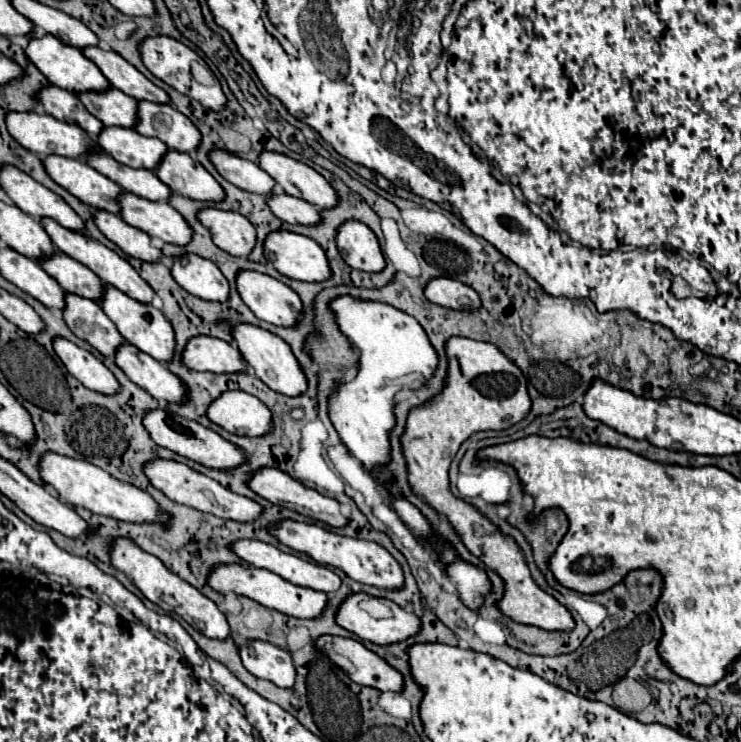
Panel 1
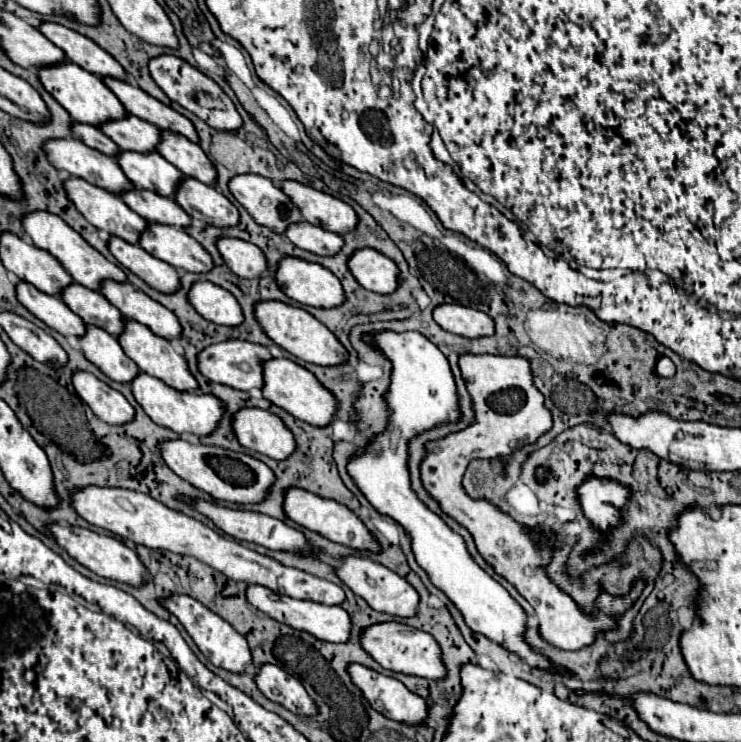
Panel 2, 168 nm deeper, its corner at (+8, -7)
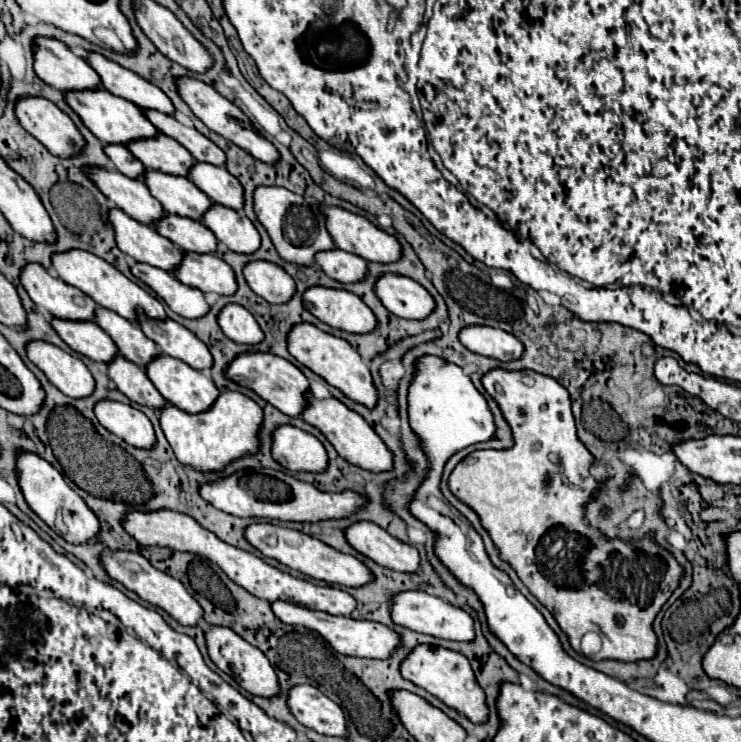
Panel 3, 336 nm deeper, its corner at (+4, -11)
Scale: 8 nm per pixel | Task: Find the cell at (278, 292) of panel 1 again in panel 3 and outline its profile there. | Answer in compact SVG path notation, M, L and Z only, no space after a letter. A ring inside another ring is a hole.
M301 322L301 324L291 326L291 330L287 334L287 350L303 366L307 366L309 370L313 370L321 378L325 378L331 386L339 388L351 400L355 400L359 404L365 404L369 408L375 406L375 402L377 402L377 390L373 386L369 366L353 350L353 346L347 340L343 340L339 336L333 336L333 334L327 334L327 332L319 330L317 326L309 324L309 322Z

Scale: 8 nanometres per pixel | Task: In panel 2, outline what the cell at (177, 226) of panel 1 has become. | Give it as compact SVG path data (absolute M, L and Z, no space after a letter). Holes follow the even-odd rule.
M149 224L149 228L141 234L139 244L155 258L175 268L183 268L185 272L203 274L213 268L211 254L195 238L179 228Z

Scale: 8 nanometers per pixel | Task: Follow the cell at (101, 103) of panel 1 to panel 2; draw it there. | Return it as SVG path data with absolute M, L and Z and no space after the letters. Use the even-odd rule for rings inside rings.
M127 116L127 120L111 120L103 124L101 132L115 140L115 144L129 152L155 152L161 140L161 130L137 116Z

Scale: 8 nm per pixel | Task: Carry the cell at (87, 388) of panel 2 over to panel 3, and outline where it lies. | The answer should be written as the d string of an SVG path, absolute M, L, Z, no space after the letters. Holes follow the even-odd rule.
M103 398L95 404L95 416L103 428L137 448L153 448L155 432L149 418L123 402Z

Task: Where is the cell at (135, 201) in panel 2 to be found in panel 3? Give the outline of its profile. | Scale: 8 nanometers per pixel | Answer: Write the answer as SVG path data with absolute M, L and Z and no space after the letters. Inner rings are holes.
M165 214L153 226L161 236L169 238L181 250L215 252L215 248L217 248L215 234L197 220L177 216L177 214Z

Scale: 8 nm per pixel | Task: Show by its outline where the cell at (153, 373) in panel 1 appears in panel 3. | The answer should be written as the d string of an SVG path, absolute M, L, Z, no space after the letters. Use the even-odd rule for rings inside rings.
M223 392L209 410L199 414L183 412L173 404L159 408L159 422L175 456L197 470L221 470L231 460L257 452L257 430L261 420L261 408L241 392Z

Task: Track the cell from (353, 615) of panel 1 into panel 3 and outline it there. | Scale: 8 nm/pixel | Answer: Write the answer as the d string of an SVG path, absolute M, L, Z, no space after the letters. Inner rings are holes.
M417 644L407 658L403 658L401 666L401 676L421 688L425 688L427 692L431 692L433 696L437 696L439 700L443 700L447 706L455 708L457 712L465 714L471 722L485 722L487 720L487 706L485 706L485 694L483 690L477 686L473 670L469 666L469 660L459 654L453 652L449 648L433 648L429 644Z

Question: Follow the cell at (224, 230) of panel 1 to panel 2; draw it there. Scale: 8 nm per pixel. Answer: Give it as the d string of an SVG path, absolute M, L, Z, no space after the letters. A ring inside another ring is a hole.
M223 238L217 244L225 264L239 276L239 278L259 278L267 270L267 258L263 252L245 240L231 240Z

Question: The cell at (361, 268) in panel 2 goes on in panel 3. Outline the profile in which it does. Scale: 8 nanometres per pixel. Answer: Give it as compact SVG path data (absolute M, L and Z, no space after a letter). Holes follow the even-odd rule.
M383 274L375 282L375 294L381 304L399 318L421 320L435 308L431 294L403 274Z

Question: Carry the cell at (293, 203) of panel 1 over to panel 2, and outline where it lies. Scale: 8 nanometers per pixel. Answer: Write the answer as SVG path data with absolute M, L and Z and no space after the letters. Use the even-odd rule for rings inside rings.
M307 222L289 226L285 234L289 236L289 240L297 248L303 248L303 250L313 252L317 256L335 256L337 252L341 252L341 248L345 244L341 236L337 236L333 232L327 232L319 226L307 224Z

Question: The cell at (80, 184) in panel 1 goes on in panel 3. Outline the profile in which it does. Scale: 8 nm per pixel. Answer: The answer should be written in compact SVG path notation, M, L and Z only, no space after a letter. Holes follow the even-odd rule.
M111 206L107 220L113 226L115 242L121 252L129 254L137 262L147 262L155 268L163 268L171 272L175 268L175 260L179 260L181 248L171 244L165 236L159 236L155 228L137 222L135 218L127 216L121 208Z

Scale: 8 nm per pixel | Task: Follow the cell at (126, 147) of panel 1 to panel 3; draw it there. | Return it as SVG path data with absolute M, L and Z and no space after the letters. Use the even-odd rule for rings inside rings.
M147 170L143 174L143 182L169 214L201 220L203 212L211 206L209 196L203 194L185 176L173 176L159 170Z

